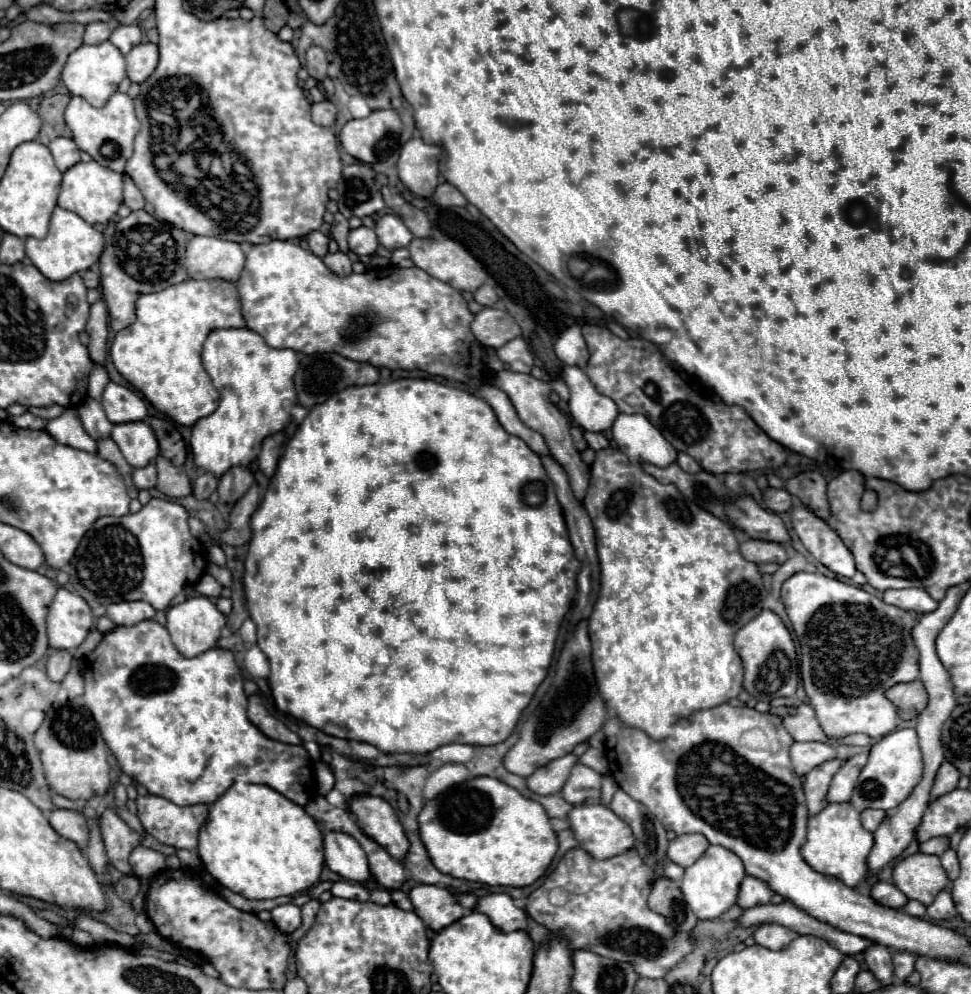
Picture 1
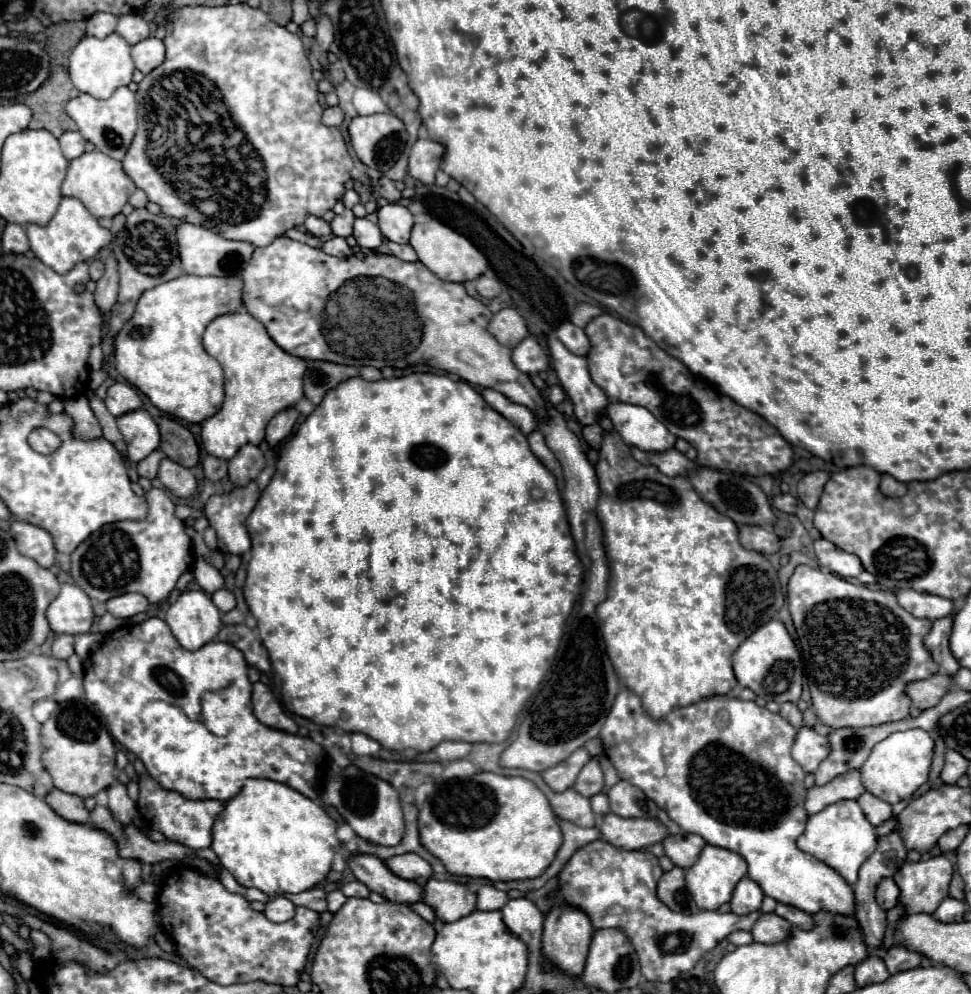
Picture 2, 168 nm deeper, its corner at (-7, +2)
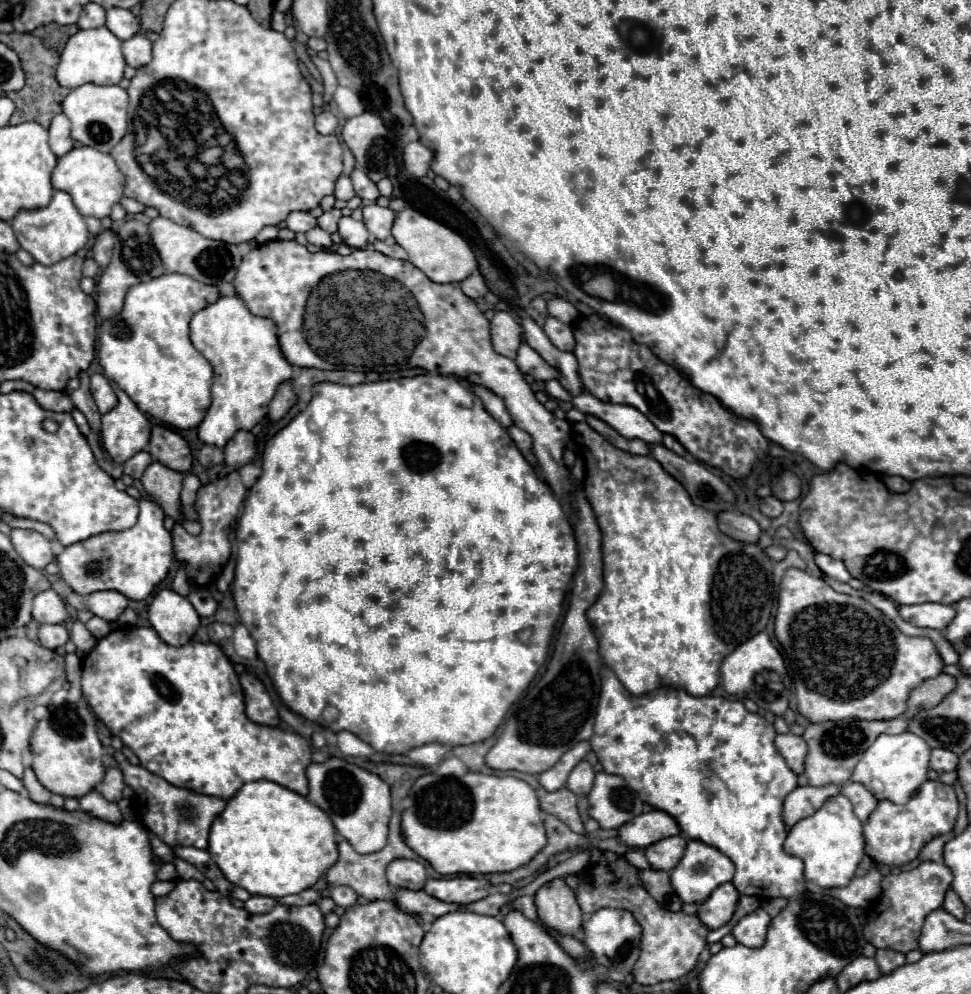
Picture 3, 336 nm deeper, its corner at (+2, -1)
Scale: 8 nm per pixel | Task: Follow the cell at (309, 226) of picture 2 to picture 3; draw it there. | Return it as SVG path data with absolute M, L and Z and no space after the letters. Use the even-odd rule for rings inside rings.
M291 212L285 224L293 232L309 232L311 228L317 226L317 220L309 212Z

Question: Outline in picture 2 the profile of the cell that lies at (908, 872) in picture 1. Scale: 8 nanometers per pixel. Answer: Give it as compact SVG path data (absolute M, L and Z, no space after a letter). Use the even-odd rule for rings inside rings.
M944 855L938 857L928 857L928 859L920 859L916 863L904 863L896 875L894 881L900 887L900 899L898 905L904 907L904 917L912 915L912 913L934 913L936 907L940 905L940 901L944 901L944 897L948 897L948 885L954 873L954 863L950 859L946 859Z

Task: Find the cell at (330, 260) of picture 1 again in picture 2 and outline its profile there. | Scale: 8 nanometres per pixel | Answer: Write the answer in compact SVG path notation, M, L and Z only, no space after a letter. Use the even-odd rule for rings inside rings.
M330 237L330 239L326 239L322 243L322 251L328 253L328 255L334 255L334 257L350 257L352 255L352 249L348 247L344 237Z

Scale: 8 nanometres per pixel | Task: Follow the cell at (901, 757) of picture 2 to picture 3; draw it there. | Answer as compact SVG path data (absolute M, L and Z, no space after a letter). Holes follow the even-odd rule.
M911 732L901 734L881 734L861 756L859 764L853 770L851 782L863 784L877 800L891 800L895 804L905 804L909 796L927 780L929 770L929 754L927 742Z

